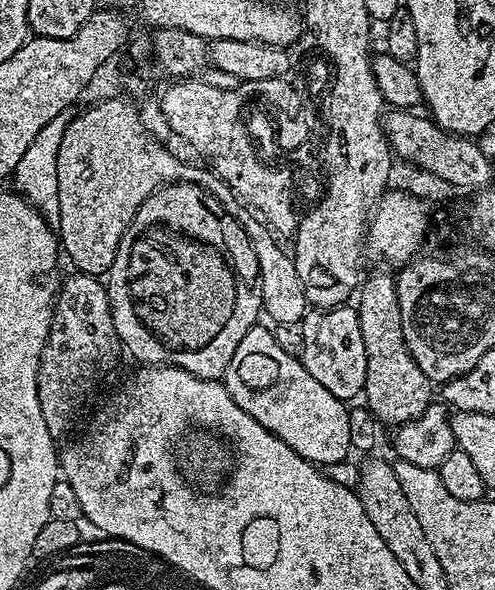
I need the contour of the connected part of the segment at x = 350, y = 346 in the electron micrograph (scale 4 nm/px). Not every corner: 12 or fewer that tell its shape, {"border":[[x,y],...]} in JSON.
{"border":[[354,308],[308,312],[305,371],[343,402],[365,383]]}

